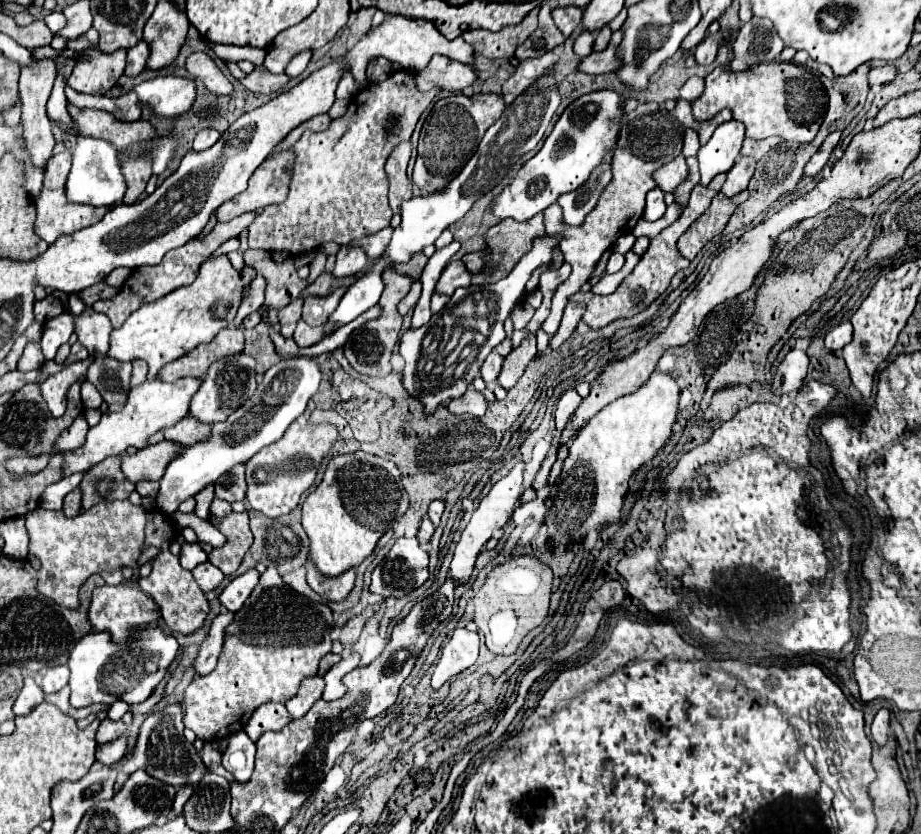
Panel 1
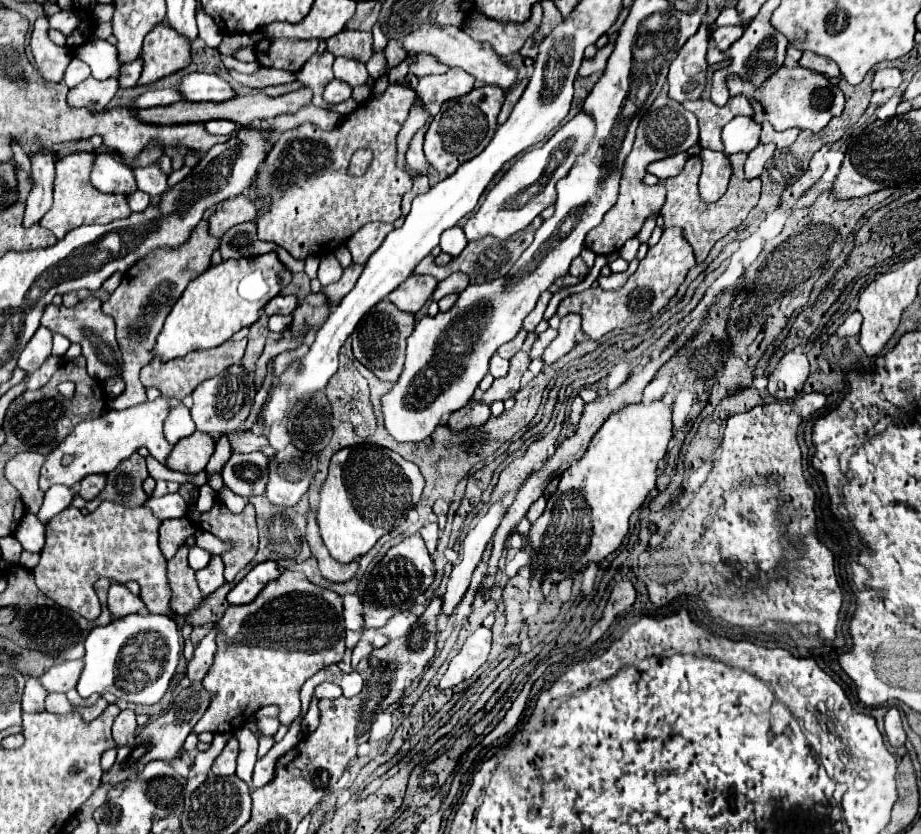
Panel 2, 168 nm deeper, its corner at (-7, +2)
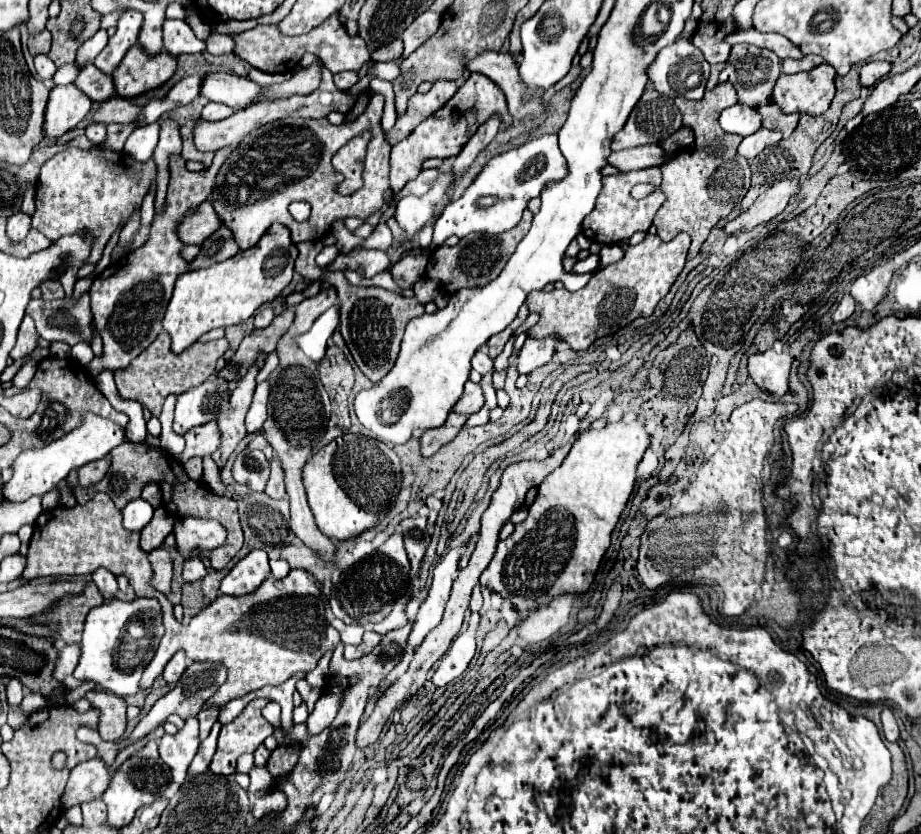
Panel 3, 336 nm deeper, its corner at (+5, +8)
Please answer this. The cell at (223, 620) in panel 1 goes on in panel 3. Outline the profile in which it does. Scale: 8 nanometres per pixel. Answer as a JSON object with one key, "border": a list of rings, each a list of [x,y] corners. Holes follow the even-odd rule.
{"border":[[[177,652],[177,654],[167,662],[167,666],[165,666],[165,670],[163,670],[165,682],[167,682],[167,684],[175,684],[175,682],[181,678],[181,674],[185,672],[185,668],[187,668],[187,656],[185,656],[185,652]]]}

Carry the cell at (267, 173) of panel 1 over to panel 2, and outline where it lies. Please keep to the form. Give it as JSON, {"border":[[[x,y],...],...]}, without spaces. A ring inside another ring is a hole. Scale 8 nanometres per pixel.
{"border":[[[241,194],[237,198],[225,200],[225,204],[219,204],[217,212],[209,218],[209,230],[215,236],[223,236],[231,226],[249,222],[255,216],[257,216],[257,204],[249,196]]]}

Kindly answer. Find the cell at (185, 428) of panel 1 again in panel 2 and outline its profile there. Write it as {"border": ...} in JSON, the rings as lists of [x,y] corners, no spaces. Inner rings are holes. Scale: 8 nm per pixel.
{"border":[[[235,430],[235,432],[229,432],[225,436],[229,438],[229,444],[235,453],[261,451],[269,458],[276,453],[271,444],[267,442],[267,438],[263,434],[255,434],[253,430]]]}

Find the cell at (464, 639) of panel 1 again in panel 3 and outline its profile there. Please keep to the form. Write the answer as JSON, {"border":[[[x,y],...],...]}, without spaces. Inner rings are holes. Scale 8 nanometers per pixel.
{"border":[[[471,614],[467,632],[463,632],[461,636],[455,638],[455,642],[445,652],[445,656],[439,662],[439,668],[433,674],[433,684],[437,688],[447,686],[449,682],[459,678],[467,670],[471,658],[475,656],[475,648],[477,648],[475,646],[475,630],[477,630],[477,626],[479,626],[479,616]]]}

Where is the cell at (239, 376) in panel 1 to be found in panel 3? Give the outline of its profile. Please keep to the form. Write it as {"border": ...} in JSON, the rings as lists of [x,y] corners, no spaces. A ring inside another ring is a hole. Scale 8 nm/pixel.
{"border":[[[211,374],[201,386],[195,386],[193,390],[179,396],[173,432],[183,436],[191,428],[215,420],[219,414],[229,410],[229,396],[229,382],[221,382],[215,374]]]}

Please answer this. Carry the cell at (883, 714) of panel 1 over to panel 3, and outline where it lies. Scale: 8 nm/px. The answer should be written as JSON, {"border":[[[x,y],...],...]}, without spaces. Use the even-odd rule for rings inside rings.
{"border":[[[889,708],[883,710],[883,714],[881,714],[881,724],[883,724],[883,734],[885,734],[885,738],[887,738],[889,742],[897,742],[897,738],[899,738],[899,726],[897,726],[897,720],[895,720],[895,716],[893,716],[893,712],[891,712]]]}

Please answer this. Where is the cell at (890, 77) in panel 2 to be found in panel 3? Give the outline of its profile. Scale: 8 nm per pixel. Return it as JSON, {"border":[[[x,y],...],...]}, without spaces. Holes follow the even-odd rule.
{"border":[[[867,62],[861,66],[861,86],[873,86],[889,74],[889,62]]]}

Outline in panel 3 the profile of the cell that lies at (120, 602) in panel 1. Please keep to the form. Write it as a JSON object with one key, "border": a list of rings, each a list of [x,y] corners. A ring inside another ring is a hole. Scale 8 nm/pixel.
{"border":[[[97,568],[97,570],[91,574],[91,580],[95,582],[95,586],[99,588],[99,592],[103,594],[105,600],[111,600],[111,598],[115,596],[115,592],[117,592],[117,580],[115,580],[115,576],[113,576],[109,570]]]}

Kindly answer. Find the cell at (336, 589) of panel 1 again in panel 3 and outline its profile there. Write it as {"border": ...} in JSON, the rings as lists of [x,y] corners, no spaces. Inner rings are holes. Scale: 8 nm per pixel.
{"border":[[[329,288],[313,298],[303,300],[299,306],[295,306],[295,322],[291,324],[287,334],[283,334],[281,340],[277,342],[279,366],[269,374],[269,382],[271,382],[271,396],[269,396],[269,404],[267,404],[269,416],[263,424],[263,436],[277,452],[277,458],[285,472],[285,488],[287,488],[287,496],[291,500],[291,530],[309,548],[317,550],[319,556],[323,556],[325,560],[333,558],[335,544],[331,542],[331,538],[325,538],[325,534],[315,524],[315,518],[307,504],[305,488],[301,482],[301,468],[309,460],[313,446],[323,438],[323,434],[327,430],[327,422],[331,416],[331,404],[329,404],[329,396],[327,396],[323,384],[319,380],[317,364],[313,360],[309,360],[305,354],[301,354],[301,350],[297,350],[297,346],[293,344],[291,338],[295,334],[307,332],[311,328],[311,324],[315,322],[315,318],[319,318],[329,306],[333,306],[335,300],[337,300],[337,292],[335,292],[335,288]]]}

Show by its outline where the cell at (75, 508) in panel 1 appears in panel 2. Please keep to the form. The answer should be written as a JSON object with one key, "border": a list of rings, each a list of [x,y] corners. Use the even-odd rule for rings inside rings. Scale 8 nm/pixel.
{"border":[[[94,474],[89,475],[85,480],[81,480],[79,484],[79,496],[83,500],[93,500],[106,484],[105,474]]]}

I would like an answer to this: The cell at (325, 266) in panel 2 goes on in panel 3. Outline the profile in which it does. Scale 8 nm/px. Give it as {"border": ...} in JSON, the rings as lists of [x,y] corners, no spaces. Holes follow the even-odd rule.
{"border":[[[325,246],[325,248],[317,254],[317,264],[319,264],[321,268],[325,268],[325,264],[327,264],[327,262],[333,262],[333,258],[337,258],[337,254],[339,254],[339,250],[337,250],[335,246]]]}

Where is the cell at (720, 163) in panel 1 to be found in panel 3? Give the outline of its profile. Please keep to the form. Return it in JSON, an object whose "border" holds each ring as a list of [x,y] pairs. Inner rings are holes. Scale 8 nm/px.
{"border":[[[735,104],[721,112],[719,124],[725,132],[749,136],[761,128],[761,114],[757,114],[757,110],[753,106]]]}

